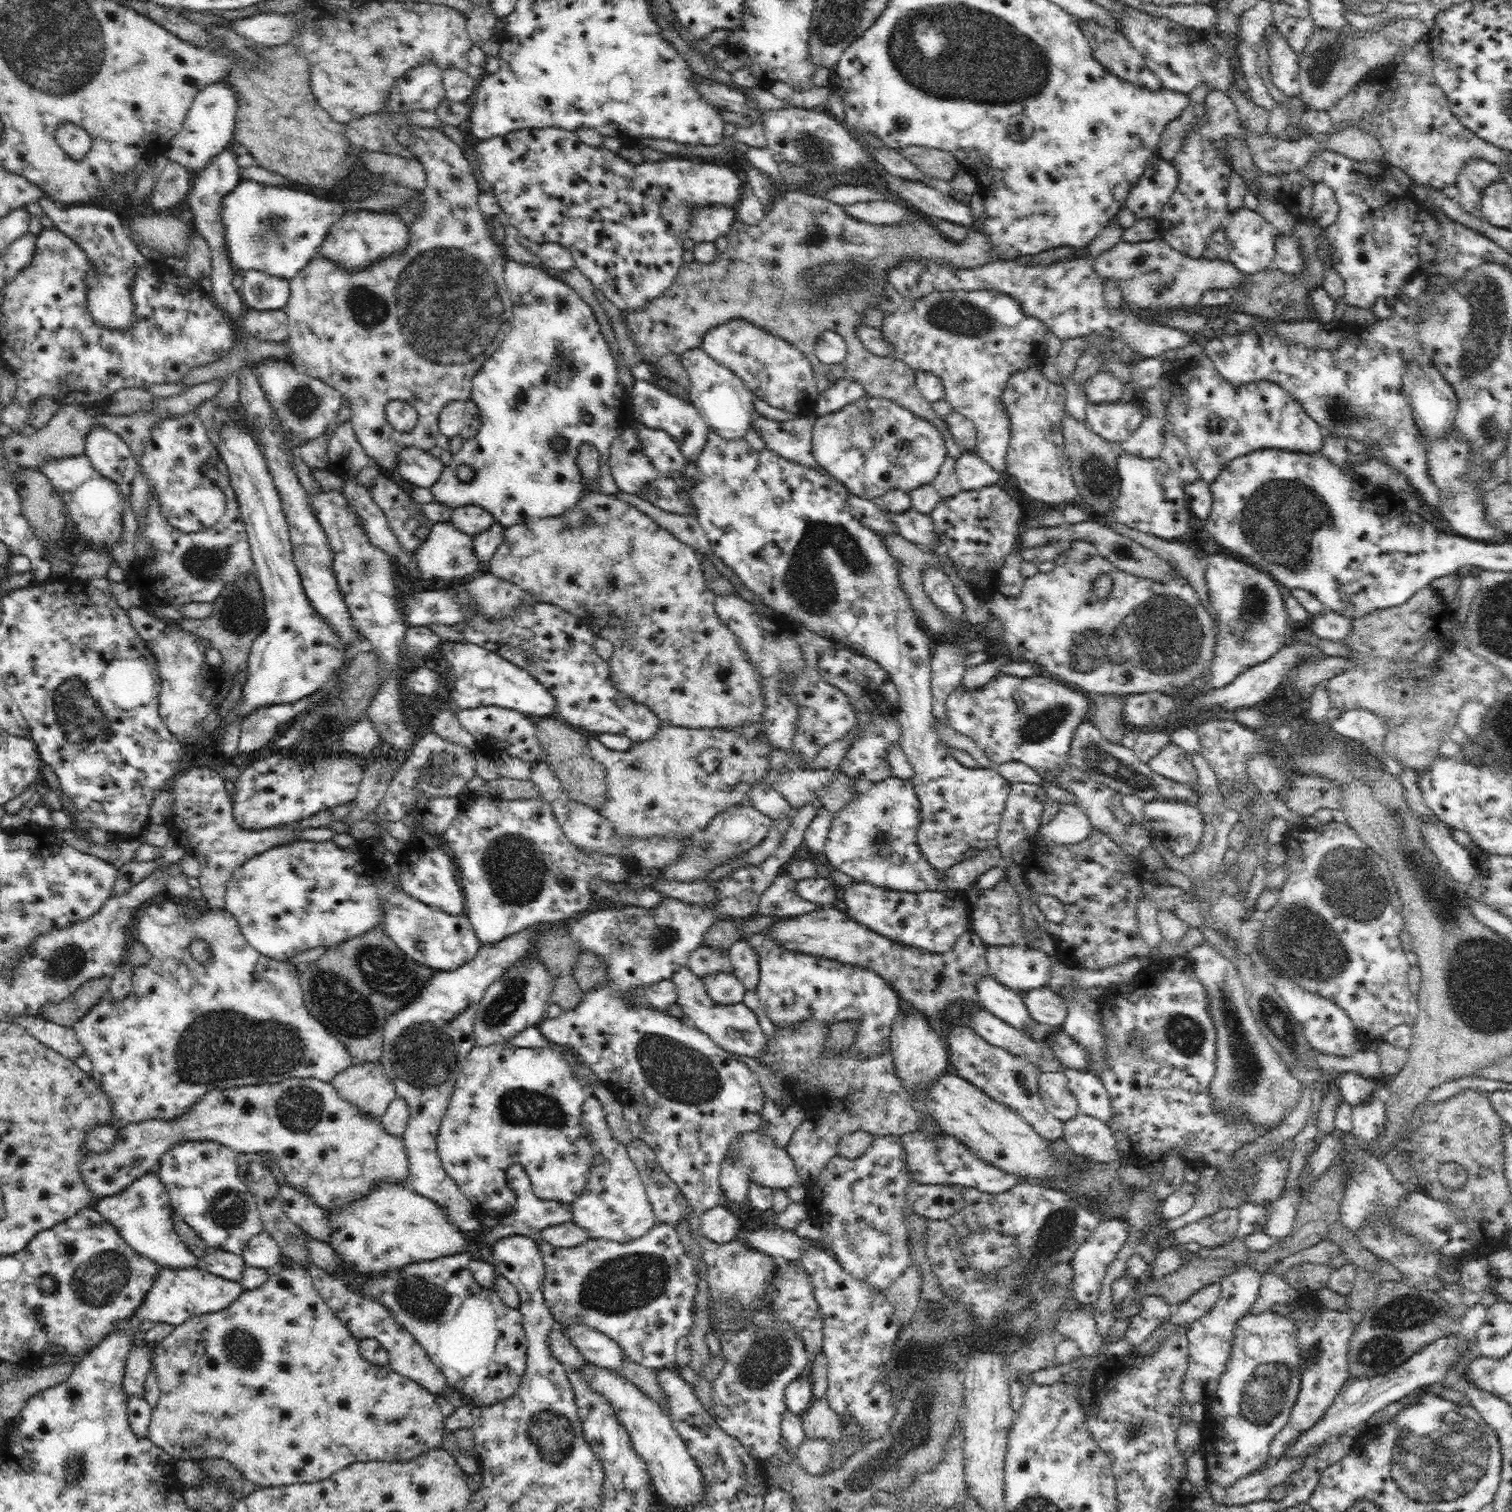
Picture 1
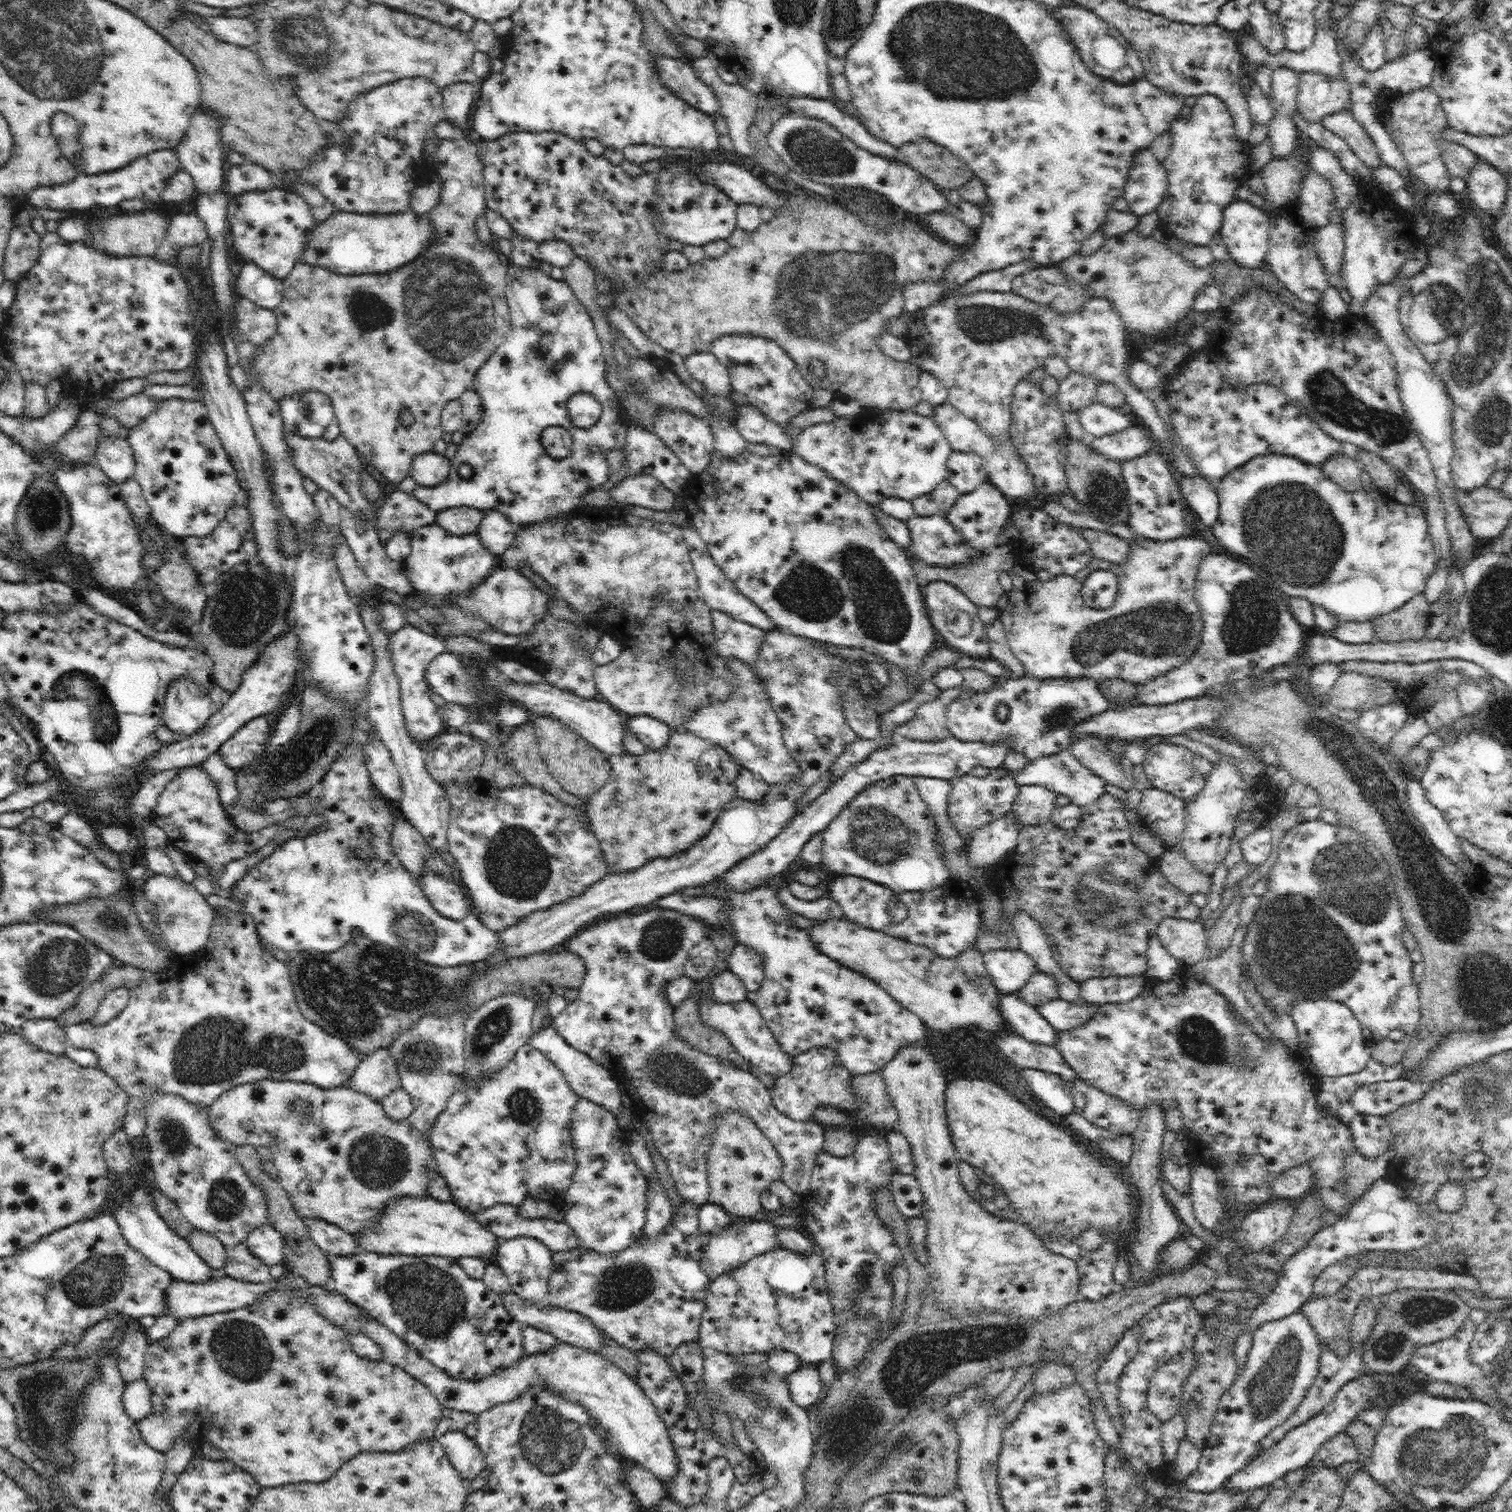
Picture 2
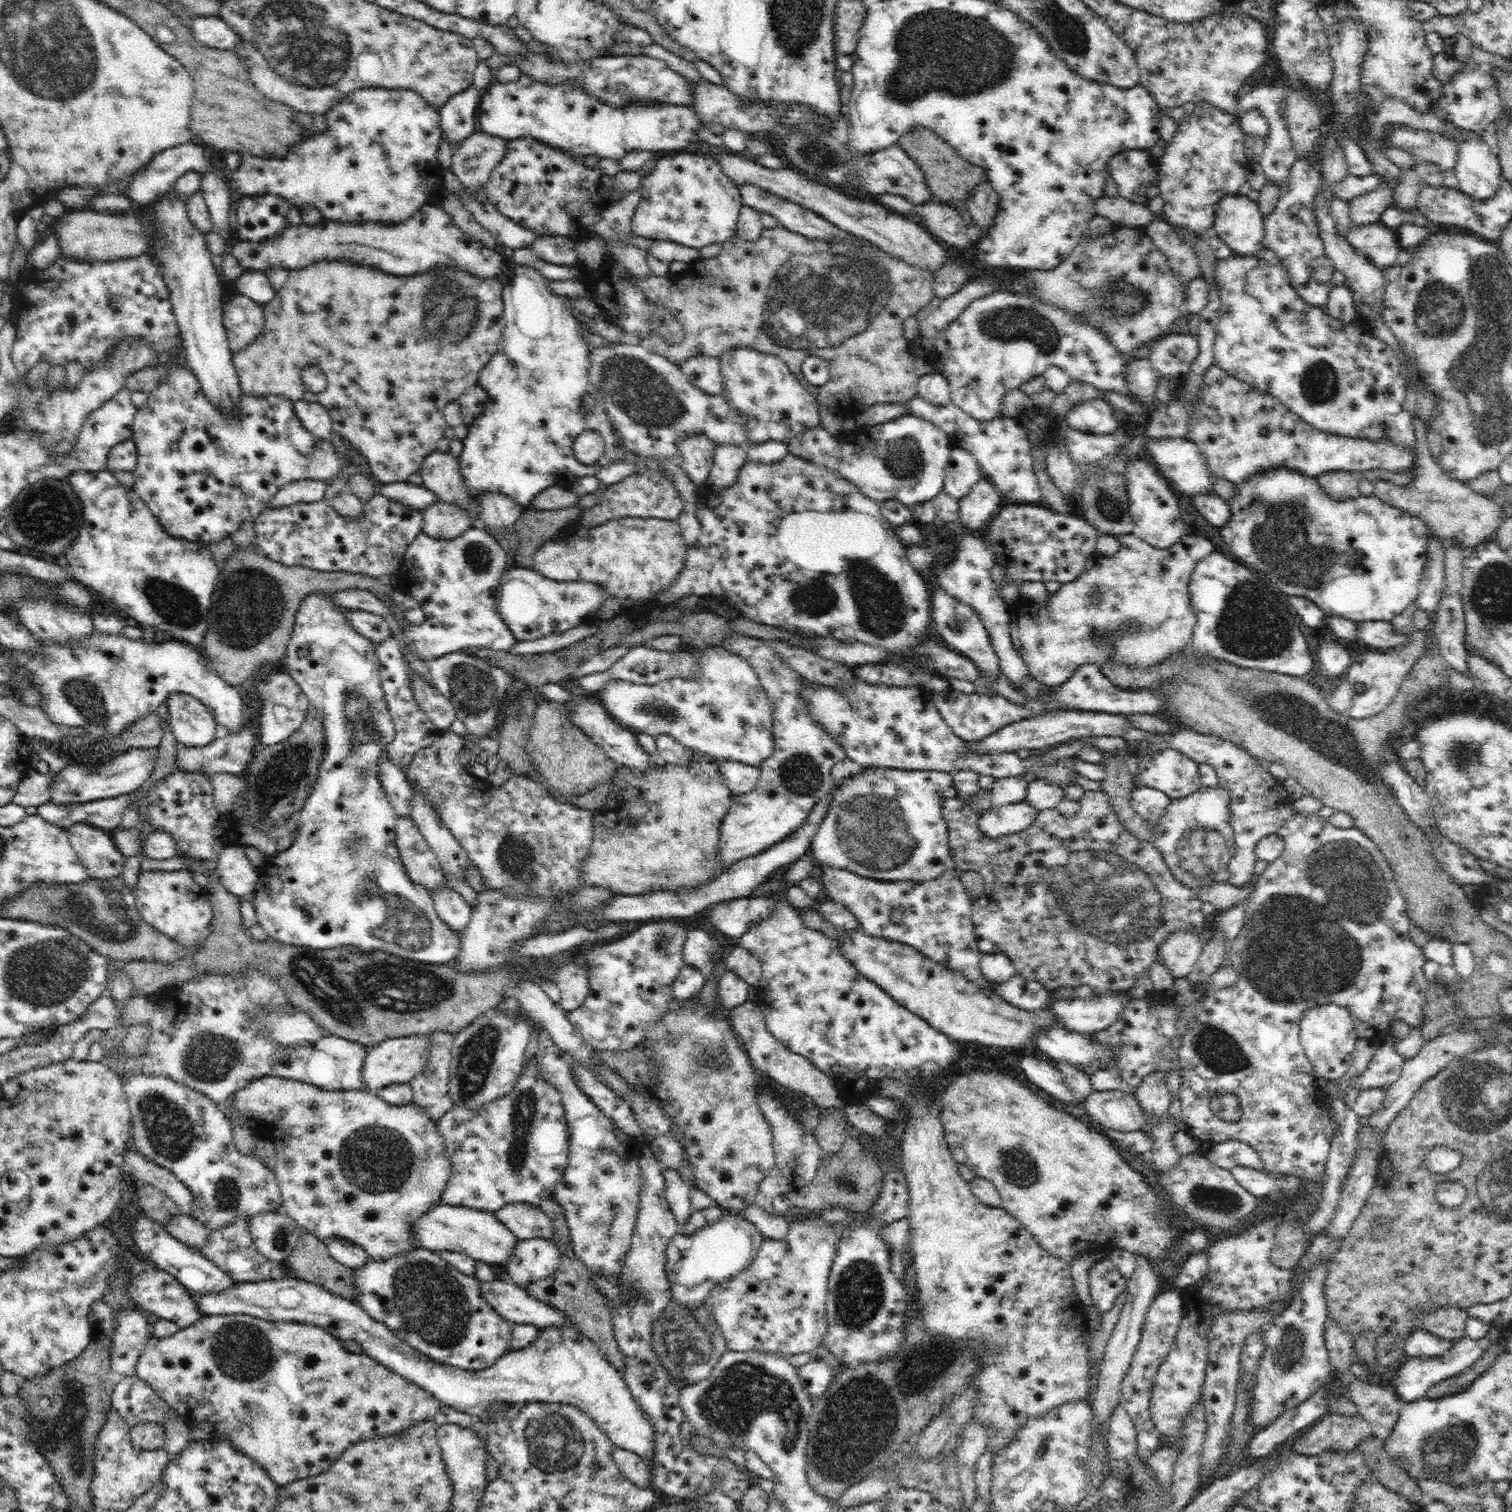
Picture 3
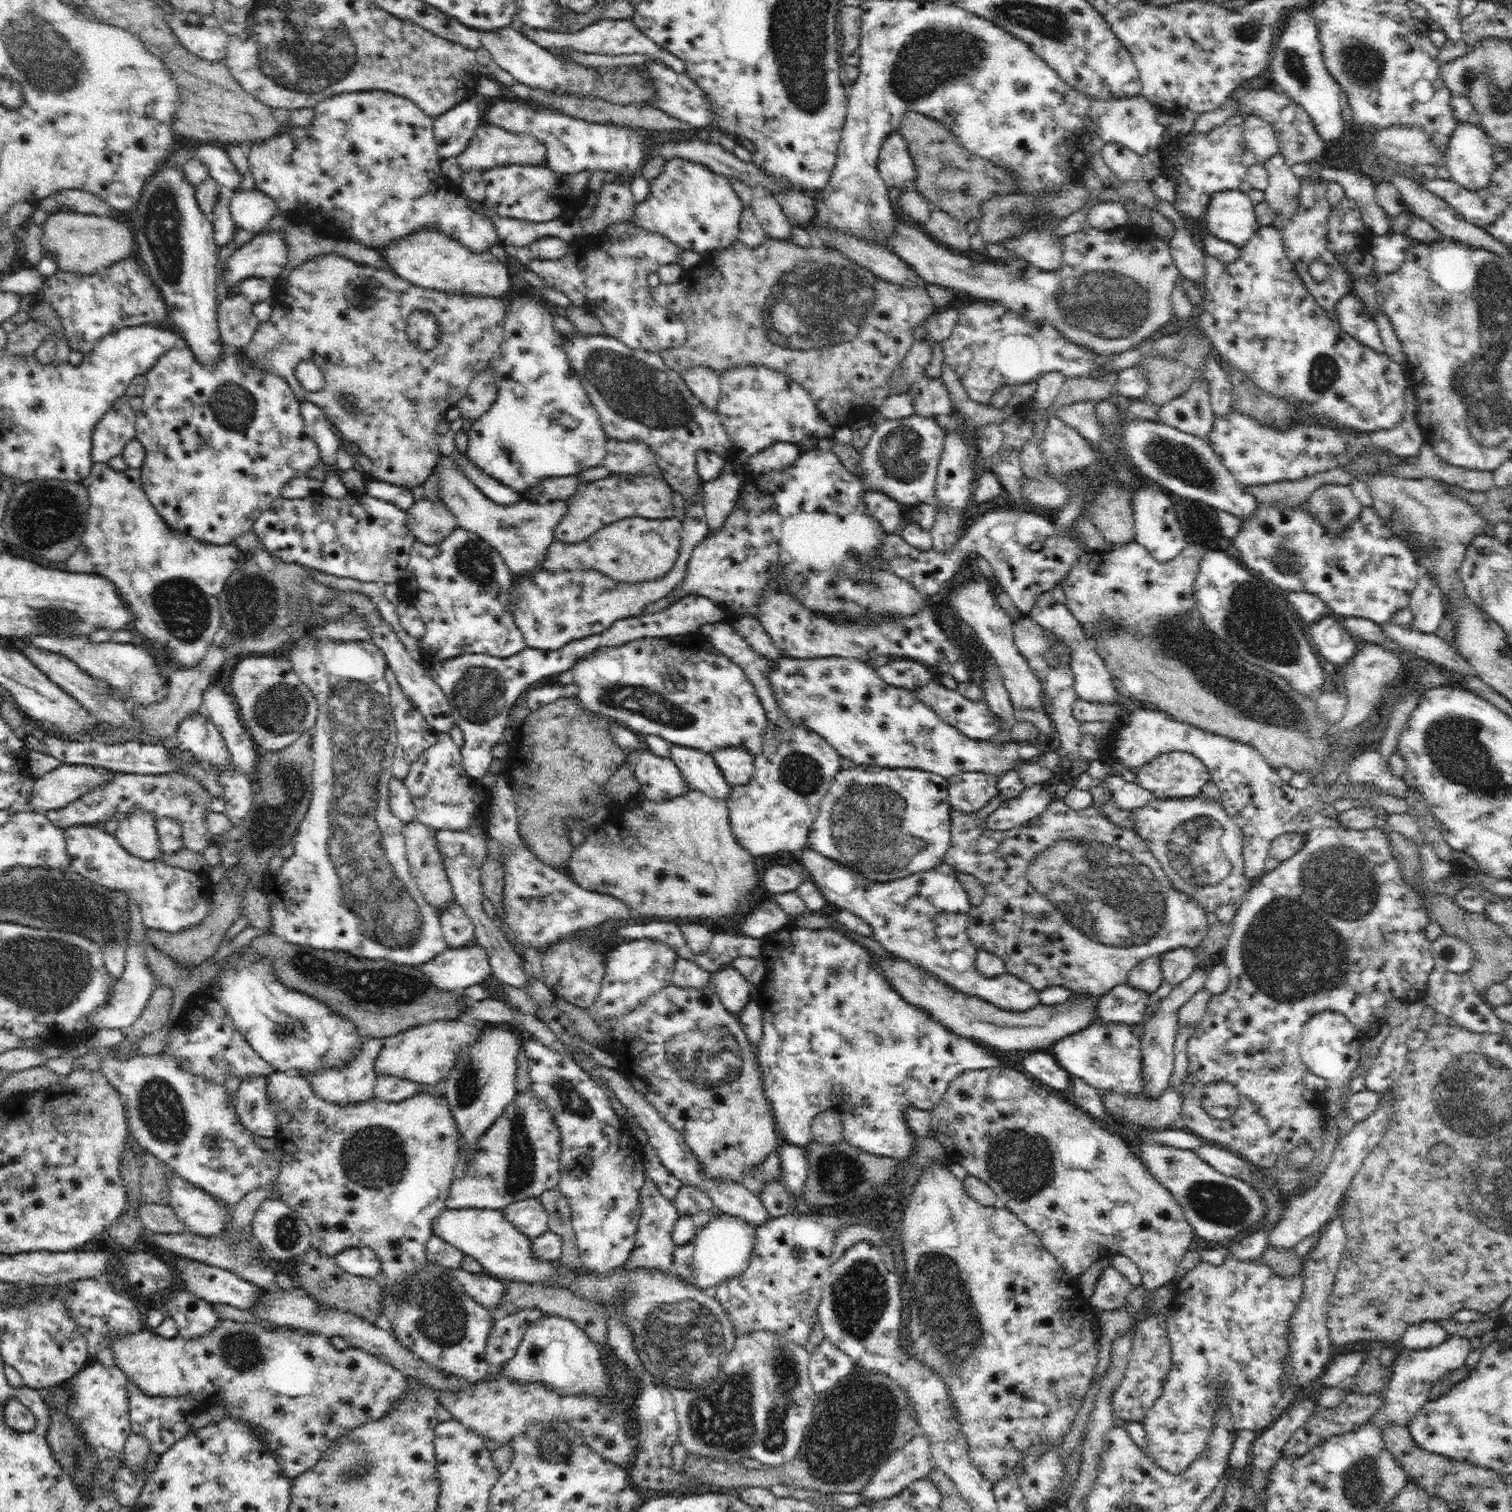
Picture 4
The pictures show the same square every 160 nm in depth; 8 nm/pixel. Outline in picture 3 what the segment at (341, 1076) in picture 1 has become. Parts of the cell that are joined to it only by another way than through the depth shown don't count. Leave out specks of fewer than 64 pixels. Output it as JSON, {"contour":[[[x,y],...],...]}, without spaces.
{"contour":[[[426,1035],[389,1038],[369,1047],[362,1066],[362,1081],[366,1090],[376,1092],[389,1084],[409,1083],[428,1064],[428,1052],[430,1047]]]}

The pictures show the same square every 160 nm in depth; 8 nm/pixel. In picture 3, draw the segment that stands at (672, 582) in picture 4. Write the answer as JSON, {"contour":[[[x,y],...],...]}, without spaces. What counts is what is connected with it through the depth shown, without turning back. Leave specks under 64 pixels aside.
{"contour":[[[510,565],[500,578],[498,589],[496,590],[497,602],[496,609],[501,614],[502,621],[506,623],[508,629],[512,631],[516,640],[532,640],[548,636],[548,634],[560,634],[570,628],[583,624],[592,624],[594,616],[600,606],[606,600],[606,591],[596,583],[586,581],[557,581],[542,574],[538,571],[527,569],[520,566]]]}

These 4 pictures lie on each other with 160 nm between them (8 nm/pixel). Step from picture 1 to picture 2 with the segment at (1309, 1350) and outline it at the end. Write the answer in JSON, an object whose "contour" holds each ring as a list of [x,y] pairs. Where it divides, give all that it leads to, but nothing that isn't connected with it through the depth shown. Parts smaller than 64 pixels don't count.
{"contour":[[[1322,1341],[1321,1344],[1321,1356],[1318,1362],[1318,1374],[1314,1378],[1312,1386],[1307,1390],[1306,1396],[1304,1396],[1302,1402],[1298,1405],[1298,1408],[1294,1411],[1294,1414],[1291,1414],[1280,1426],[1271,1430],[1261,1441],[1260,1441],[1260,1450],[1268,1450],[1272,1445],[1275,1445],[1278,1441],[1281,1441],[1289,1430],[1308,1422],[1311,1418],[1314,1418],[1316,1414],[1322,1412],[1332,1402],[1333,1398],[1336,1396],[1336,1393],[1344,1386],[1347,1382],[1362,1376],[1362,1360],[1363,1354],[1360,1350],[1354,1349],[1354,1344],[1351,1346],[1351,1354],[1348,1354],[1346,1357],[1338,1357],[1328,1345],[1324,1345]]]}

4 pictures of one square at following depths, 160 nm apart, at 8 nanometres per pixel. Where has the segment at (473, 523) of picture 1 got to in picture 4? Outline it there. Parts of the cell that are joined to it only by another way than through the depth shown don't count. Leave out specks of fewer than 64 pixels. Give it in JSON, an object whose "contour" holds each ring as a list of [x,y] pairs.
{"contour":[[[422,498],[406,511],[406,526],[416,541],[426,545],[443,542],[457,526],[456,517],[442,500]]]}

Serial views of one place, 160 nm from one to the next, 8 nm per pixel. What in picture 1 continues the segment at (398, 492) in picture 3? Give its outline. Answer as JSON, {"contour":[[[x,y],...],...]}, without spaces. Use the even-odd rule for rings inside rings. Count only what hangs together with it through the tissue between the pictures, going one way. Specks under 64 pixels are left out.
{"contour":[[[508,258],[505,263],[505,282],[507,285],[508,293],[510,294],[511,301],[513,302],[514,320],[511,321],[511,328],[508,334],[505,334],[502,344],[496,349],[496,352],[478,369],[478,372],[473,378],[473,388],[471,391],[471,400],[478,405],[481,418],[481,427],[474,435],[474,438],[463,440],[462,447],[456,454],[452,455],[451,463],[445,466],[441,472],[440,478],[431,486],[433,494],[433,501],[439,502],[456,508],[458,506],[478,505],[484,510],[491,512],[496,521],[498,521],[504,528],[515,526],[518,523],[525,523],[527,520],[533,521],[535,518],[548,518],[551,516],[558,516],[572,506],[578,504],[578,500],[582,498],[582,494],[586,492],[586,483],[584,477],[580,473],[580,467],[577,465],[577,456],[579,455],[579,448],[582,443],[588,442],[594,445],[601,454],[600,457],[600,470],[597,481],[597,490],[602,494],[614,494],[619,491],[618,485],[614,480],[611,468],[609,465],[609,448],[615,438],[618,438],[625,428],[634,424],[635,416],[633,415],[633,403],[628,400],[628,393],[626,389],[618,383],[617,377],[617,359],[611,353],[608,343],[604,340],[604,336],[600,332],[600,323],[594,315],[594,311],[590,309],[590,305],[580,298],[580,295],[574,291],[564,281],[555,280],[549,276],[545,268],[530,266],[525,263],[518,263]],[[583,412],[590,413],[592,422],[586,424],[581,418]],[[556,438],[563,438],[567,441],[567,448],[564,451],[556,451],[554,449],[553,441]],[[460,464],[469,465],[473,468],[475,475],[468,481],[458,479],[457,470]]]}

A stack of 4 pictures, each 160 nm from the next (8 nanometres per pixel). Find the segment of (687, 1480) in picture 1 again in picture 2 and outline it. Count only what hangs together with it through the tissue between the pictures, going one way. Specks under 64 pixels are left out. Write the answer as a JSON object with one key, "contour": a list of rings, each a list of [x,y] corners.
{"contour":[[[311,1286],[308,1288],[309,1304],[324,1318],[327,1318],[346,1333],[364,1333],[382,1349],[384,1359],[394,1366],[410,1373],[410,1376],[423,1382],[443,1407],[457,1411],[466,1411],[474,1416],[490,1410],[496,1404],[520,1398],[528,1386],[541,1384],[556,1396],[582,1405],[592,1420],[609,1434],[617,1452],[628,1462],[638,1463],[648,1469],[660,1482],[667,1483],[678,1472],[678,1457],[670,1440],[668,1429],[659,1415],[658,1409],[645,1395],[642,1387],[628,1376],[619,1366],[606,1359],[601,1353],[583,1350],[558,1341],[548,1352],[525,1355],[512,1366],[495,1370],[480,1380],[458,1379],[436,1367],[430,1360],[419,1354],[414,1347],[408,1346],[394,1331],[373,1319],[347,1296],[336,1292],[329,1286]]]}

